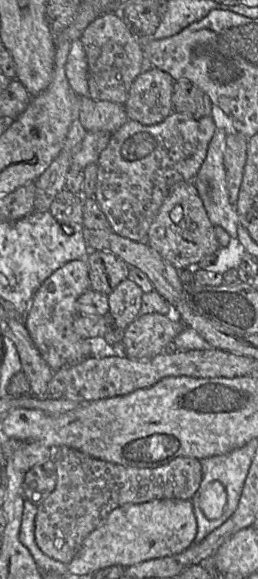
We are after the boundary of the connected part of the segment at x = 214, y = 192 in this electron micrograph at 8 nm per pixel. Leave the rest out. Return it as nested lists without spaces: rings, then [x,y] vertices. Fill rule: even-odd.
[[[216,128],[193,184],[214,227],[220,226],[231,238],[238,238],[238,213],[229,202],[226,185],[223,158],[226,134],[226,129]]]

